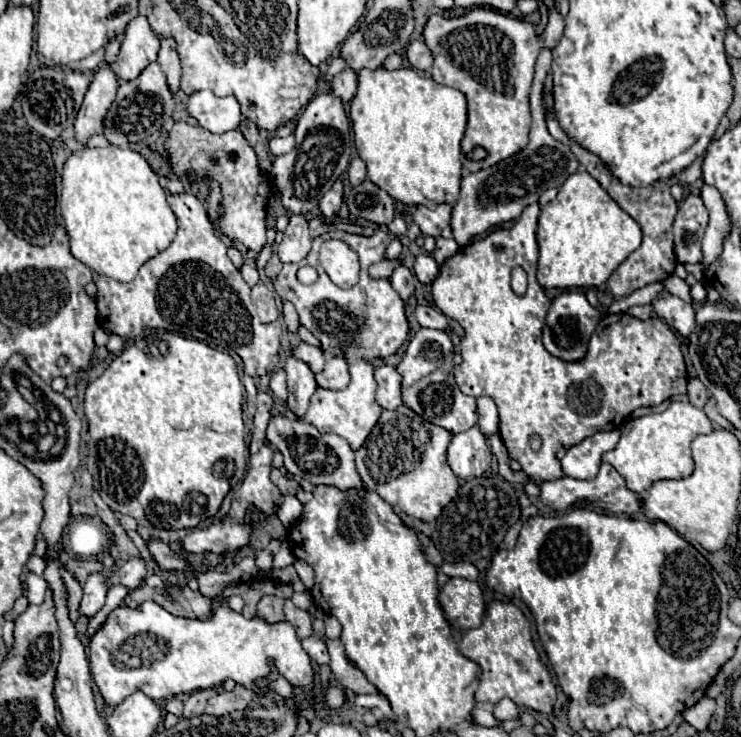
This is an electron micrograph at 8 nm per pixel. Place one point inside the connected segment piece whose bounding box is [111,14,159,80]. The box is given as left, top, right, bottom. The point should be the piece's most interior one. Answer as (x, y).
(140, 47)

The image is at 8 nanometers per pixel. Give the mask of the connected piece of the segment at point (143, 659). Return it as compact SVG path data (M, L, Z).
M143 602L137 608L129 606L119 606L115 608L105 624L95 632L95 636L89 642L89 666L93 672L93 680L105 700L107 706L117 706L123 702L123 698L131 696L133 692L141 690L145 692L151 700L161 702L167 698L167 694L179 696L187 694L199 688L213 688L225 682L227 678L235 680L237 684L243 684L245 688L255 690L255 678L263 676L267 682L267 676L271 672L267 658L275 660L275 668L289 680L291 686L299 686L303 692L313 688L313 670L311 670L311 660L307 652L301 648L301 642L289 622L279 622L279 624L267 624L261 618L243 618L241 614L233 612L227 602L223 602L213 618L209 620L187 620L187 618L177 618L169 614L165 608L161 608L155 602Z

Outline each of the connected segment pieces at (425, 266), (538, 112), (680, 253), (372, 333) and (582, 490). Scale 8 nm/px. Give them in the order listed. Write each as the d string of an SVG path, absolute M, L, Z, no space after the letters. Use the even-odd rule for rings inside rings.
M419 254L413 264L413 270L422 284L430 284L436 278L439 266L429 254Z
M543 48L537 58L535 78L533 78L533 88L531 88L533 124L531 124L529 144L521 152L509 156L507 160L501 160L499 164L479 170L475 174L467 174L461 180L461 194L459 194L457 204L453 206L453 216L451 216L453 238L459 246L469 244L475 236L487 232L495 224L503 224L503 222L511 222L519 218L527 204L533 204L539 200L541 192L549 188L559 188L567 180L567 176L579 170L579 162L575 160L569 146L557 142L545 126L541 92L543 92L543 82L545 82L549 68L551 68L551 50Z
M689 194L673 222L675 234L675 254L677 260L683 264L697 264L703 260L701 252L701 238L707 228L707 208L701 196Z
M335 230L327 236L347 242L359 254L359 284L355 284L349 290L343 290L329 280L329 276L325 274L325 270L319 264L319 246L323 244L323 238L319 236L313 240L313 248L303 262L283 264L283 270L275 280L275 290L281 298L291 300L293 304L295 304L295 300L307 300L307 304L303 304L303 320L299 320L299 322L309 332L317 334L321 348L325 352L335 354L339 350L339 356L343 356L349 362L349 372L351 372L349 386L345 390L317 390L311 398L309 410L303 416L303 420L313 424L319 432L339 434L341 438L345 438L349 442L349 446L353 450L357 450L381 416L381 408L375 402L375 388L377 388L375 378L373 378L375 368L367 360L381 358L381 354L387 354L387 356L395 354L401 348L401 344L409 338L409 322L407 322L407 316L403 310L403 300L393 290L389 278L375 280L367 272L371 264L381 262L385 258L385 248L389 246L389 234L383 230L375 230L373 236L359 236L359 234ZM305 264L317 268L317 272L319 272L317 282L311 286L303 286L295 276L295 272Z
M603 462L599 474L593 480L575 480L569 476L563 476L559 480L549 480L549 482L541 482L541 502L551 506L553 510L567 510L571 506L577 506L581 502L603 502L607 504L609 512L613 514L635 514L641 510L641 498L637 492L631 492L623 480L623 476L619 476L619 472L615 472L615 468L611 468L611 464Z

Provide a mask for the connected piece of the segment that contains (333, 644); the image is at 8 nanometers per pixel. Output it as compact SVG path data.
M325 638L325 644L327 644L329 656L331 656L331 664L329 666L331 666L333 674L337 676L337 680L347 690L351 690L355 694L371 694L371 692L377 692L377 688L371 682L367 682L367 678L363 676L363 672L347 660L341 640L329 640L329 638Z

